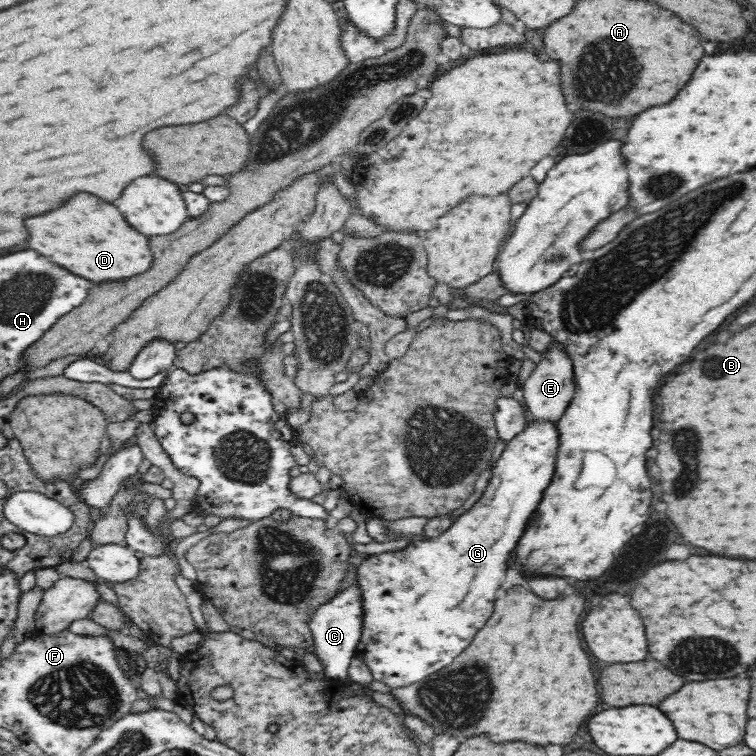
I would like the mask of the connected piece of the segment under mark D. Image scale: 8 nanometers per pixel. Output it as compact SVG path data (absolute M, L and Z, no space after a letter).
M78 194L78 198L70 198L58 210L28 218L26 228L30 230L28 248L95 284L136 277L148 270L153 261L149 237L132 228L116 206L92 194Z

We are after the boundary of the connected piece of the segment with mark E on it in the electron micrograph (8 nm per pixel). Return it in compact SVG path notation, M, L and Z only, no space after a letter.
M560 343L546 351L542 362L538 364L523 385L526 406L534 418L546 419L546 422L558 422L575 395L573 362Z

